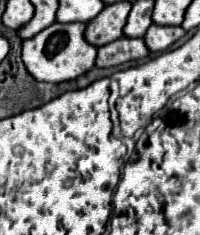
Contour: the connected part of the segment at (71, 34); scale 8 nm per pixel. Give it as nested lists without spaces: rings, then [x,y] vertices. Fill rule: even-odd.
[[[55,22],[49,28],[35,34],[35,38],[23,40],[23,62],[29,74],[39,82],[67,82],[95,66],[97,48],[85,40],[85,24],[83,22],[69,22],[61,24]]]

